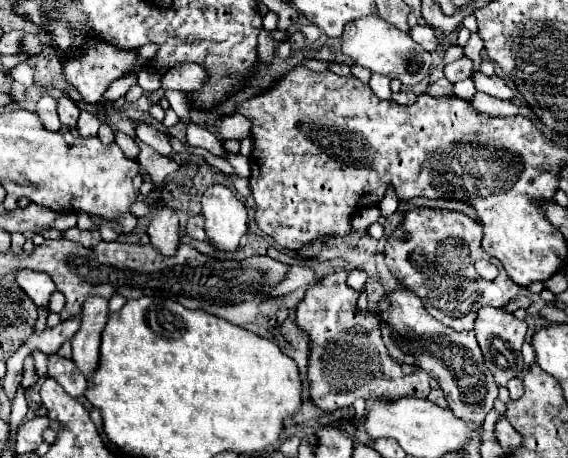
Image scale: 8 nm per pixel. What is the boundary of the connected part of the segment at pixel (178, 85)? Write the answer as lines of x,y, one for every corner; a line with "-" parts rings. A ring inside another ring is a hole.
179,64
161,78
161,84
163,90
171,88
171,90
189,92
189,90
199,90
205,78
207,78
205,68
199,68
199,64

